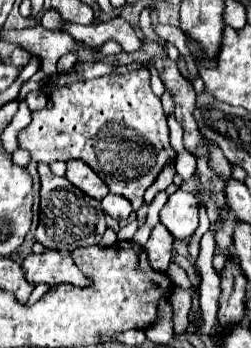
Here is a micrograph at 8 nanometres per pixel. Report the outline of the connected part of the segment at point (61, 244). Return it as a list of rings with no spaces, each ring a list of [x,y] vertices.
[[[44,163],[38,165],[38,173],[42,179],[42,191],[40,191],[40,223],[36,229],[36,241],[40,241],[46,249],[70,251],[70,253],[78,247],[96,245],[106,231],[104,221],[106,215],[100,209],[100,201],[76,189],[66,177],[56,177]]]

